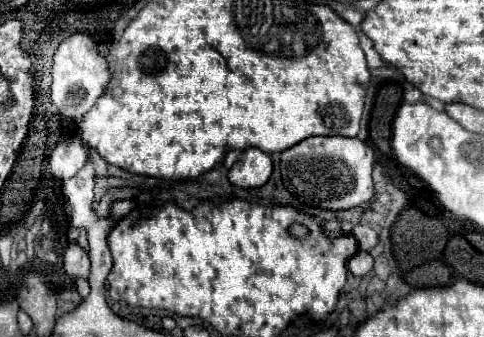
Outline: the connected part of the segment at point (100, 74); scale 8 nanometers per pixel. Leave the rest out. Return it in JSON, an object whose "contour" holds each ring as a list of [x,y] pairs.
{"contour":[[[73,34],[65,38],[53,54],[53,84],[51,84],[51,100],[57,110],[71,120],[81,120],[87,114],[97,98],[107,90],[113,74],[109,70],[109,62],[99,54],[99,44],[89,34]]]}

